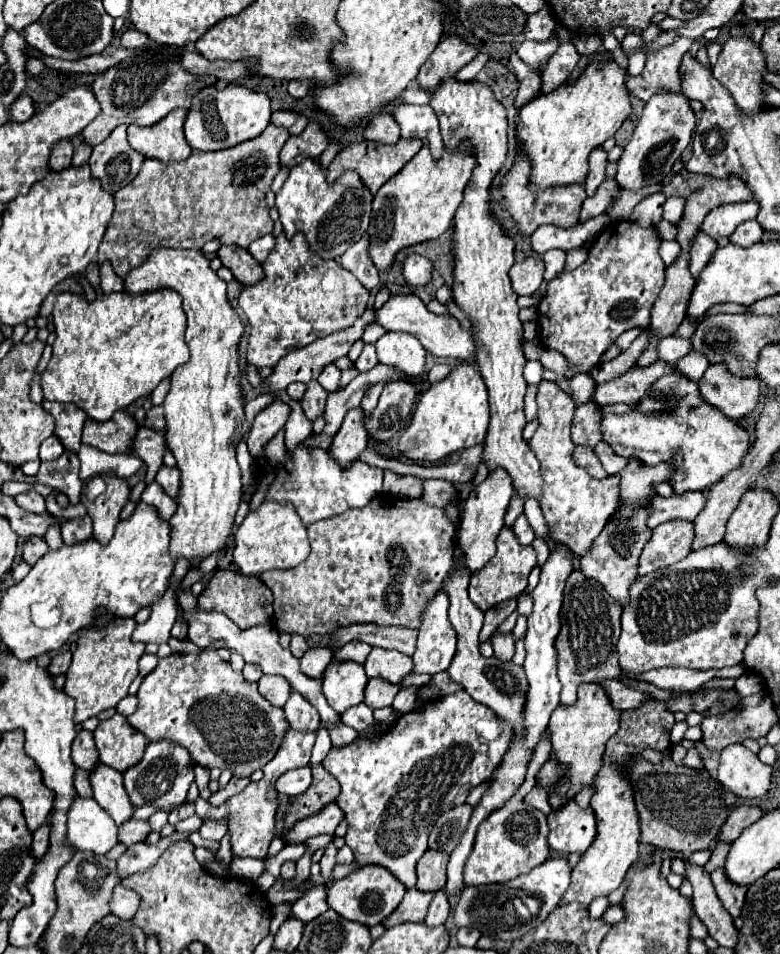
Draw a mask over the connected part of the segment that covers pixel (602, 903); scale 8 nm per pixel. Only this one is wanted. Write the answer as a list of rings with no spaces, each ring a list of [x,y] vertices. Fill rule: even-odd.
[[[600,897],[599,899],[595,899],[588,907],[589,916],[593,919],[598,919],[608,909],[609,906],[610,903],[608,897]]]

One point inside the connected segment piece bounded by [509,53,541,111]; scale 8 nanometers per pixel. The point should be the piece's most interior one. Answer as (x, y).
(530, 84)

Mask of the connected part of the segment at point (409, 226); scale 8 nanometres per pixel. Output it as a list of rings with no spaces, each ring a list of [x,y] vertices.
[[[423,141],[421,151],[393,177],[387,181],[373,199],[373,213],[367,235],[371,239],[369,255],[379,271],[385,271],[399,249],[437,239],[441,237],[453,223],[455,211],[463,201],[463,189],[469,183],[473,171],[473,153],[469,149],[445,149],[443,157],[433,159],[429,151],[429,143]]]

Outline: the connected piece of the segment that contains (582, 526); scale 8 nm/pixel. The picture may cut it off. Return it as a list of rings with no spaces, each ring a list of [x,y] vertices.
[[[543,379],[539,383],[537,393],[539,427],[535,435],[531,437],[529,445],[535,451],[539,463],[541,463],[541,497],[539,505],[543,511],[543,517],[549,525],[551,539],[569,545],[571,551],[583,555],[591,543],[593,537],[599,535],[599,531],[605,527],[609,517],[615,513],[619,505],[619,477],[609,475],[603,481],[597,481],[587,475],[585,469],[577,467],[571,453],[575,449],[571,441],[571,424],[575,413],[575,403],[571,397],[555,383]]]

